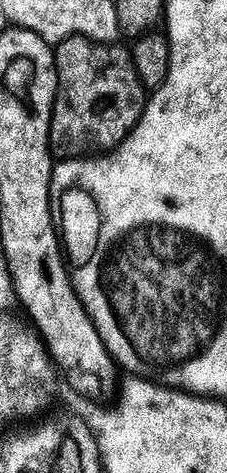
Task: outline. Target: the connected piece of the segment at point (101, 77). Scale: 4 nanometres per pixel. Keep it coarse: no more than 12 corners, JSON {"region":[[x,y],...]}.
{"region":[[58,44],[53,127],[72,159],[120,147],[149,90],[123,45]]}

